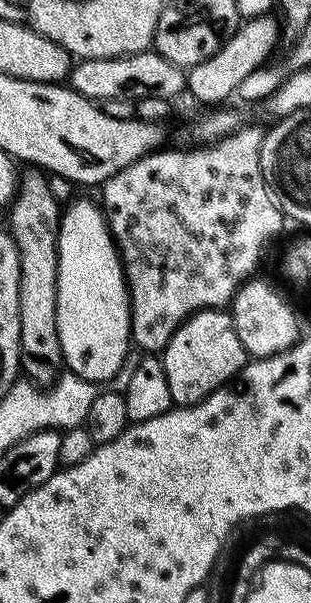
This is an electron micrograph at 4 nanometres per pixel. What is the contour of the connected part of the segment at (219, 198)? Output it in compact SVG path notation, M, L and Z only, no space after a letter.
M239 125L235 134L224 136L218 142L211 142L208 146L195 146L193 148L178 148L182 150L166 150L159 148L146 154L140 160L128 164L128 168L120 168L108 181L101 183L102 198L100 205L106 215L106 227L114 237L114 246L118 250L118 258L122 261L122 271L126 277L126 289L130 291L130 336L135 347L142 352L161 352L166 349L168 340L183 322L197 310L213 310L215 308L229 307L234 300L234 294L255 273L258 261L266 254L266 245L277 234L283 233L282 209L271 194L268 184L264 180L264 172L260 168L260 148L262 147L263 127Z

